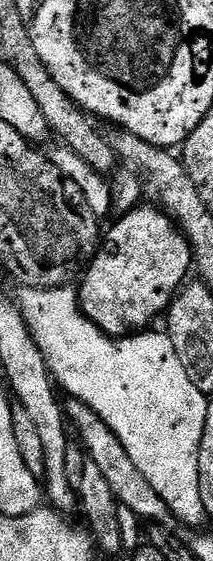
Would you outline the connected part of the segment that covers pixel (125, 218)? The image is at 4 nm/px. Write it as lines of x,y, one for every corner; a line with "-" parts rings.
138,205
120,216
110,231
104,232
97,248
97,254
87,264
79,279
80,308
82,314
91,320
105,335
131,336
141,333
152,319
166,314
178,291
190,278
194,266
193,250
181,228
156,205

